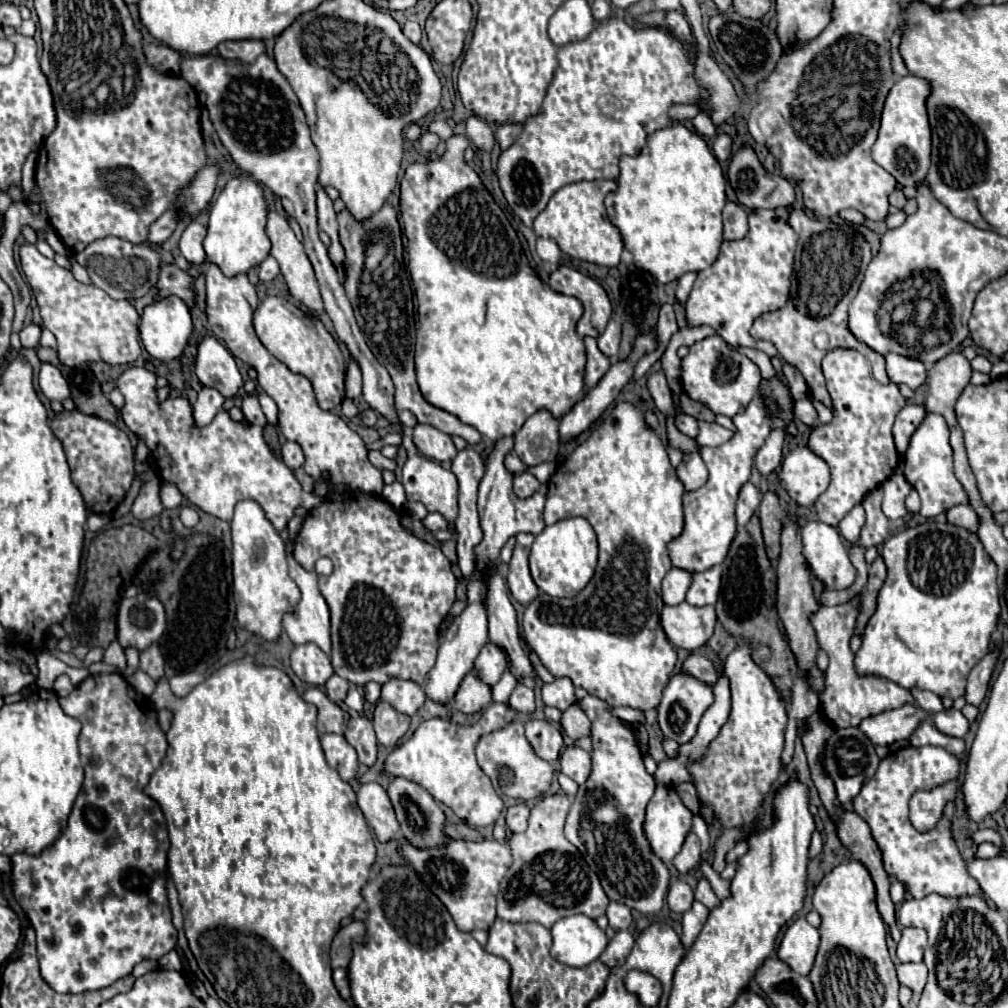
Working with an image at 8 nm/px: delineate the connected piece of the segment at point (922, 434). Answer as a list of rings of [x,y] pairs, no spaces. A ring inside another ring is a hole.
[[[927,414],[921,428],[915,430],[905,452],[905,478],[917,488],[921,496],[923,518],[935,518],[958,504],[964,504],[964,489],[953,474],[952,448],[949,446],[950,432],[939,414]]]

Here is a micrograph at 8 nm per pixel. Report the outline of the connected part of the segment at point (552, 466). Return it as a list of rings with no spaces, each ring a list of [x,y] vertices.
[[[543,462],[543,464],[539,464],[539,466],[529,468],[529,472],[533,472],[533,474],[539,478],[541,484],[547,482],[547,480],[555,474],[555,470],[557,470],[557,462]]]

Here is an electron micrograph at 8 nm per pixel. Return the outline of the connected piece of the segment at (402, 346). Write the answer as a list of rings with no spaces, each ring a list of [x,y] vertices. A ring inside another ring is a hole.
[[[387,202],[369,222],[355,222],[347,210],[339,212],[339,236],[345,248],[345,290],[353,304],[353,312],[357,324],[367,334],[367,344],[379,364],[387,368],[395,384],[395,408],[411,410],[421,424],[431,424],[437,430],[449,436],[461,436],[471,446],[481,442],[481,434],[477,428],[463,424],[453,414],[439,410],[423,400],[419,386],[415,382],[413,368],[413,352],[415,352],[415,316],[413,316],[413,292],[409,274],[403,266],[403,244],[401,244],[401,228],[397,222],[397,214],[393,206]],[[369,246],[375,246],[375,264],[365,264]]]

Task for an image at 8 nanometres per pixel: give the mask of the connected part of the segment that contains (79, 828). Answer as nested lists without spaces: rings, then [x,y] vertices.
[[[99,674],[99,676],[85,678],[69,696],[61,698],[61,708],[65,714],[79,718],[83,724],[79,744],[81,744],[81,764],[85,770],[85,780],[83,780],[83,786],[81,786],[77,800],[73,804],[73,810],[69,814],[69,824],[61,832],[61,836],[51,844],[51,848],[43,850],[37,856],[23,854],[23,852],[13,854],[11,864],[13,864],[13,872],[17,874],[13,890],[17,890],[17,900],[19,900],[21,908],[25,910],[25,914],[29,916],[29,920],[37,932],[37,958],[39,958],[39,968],[41,968],[43,980],[59,994],[81,994],[87,990],[101,990],[101,988],[111,986],[115,980],[131,974],[133,966],[139,964],[141,960],[147,960],[147,958],[159,960],[169,950],[173,950],[177,944],[177,928],[173,934],[171,910],[169,910],[167,890],[165,890],[165,864],[167,864],[167,850],[169,850],[167,824],[165,824],[165,816],[163,816],[159,804],[155,800],[151,800],[147,794],[143,794],[143,788],[149,782],[151,774],[155,772],[155,768],[165,758],[167,740],[165,740],[163,730],[157,724],[157,714],[155,714],[155,708],[151,706],[151,702],[147,698],[139,696],[121,674]]]

